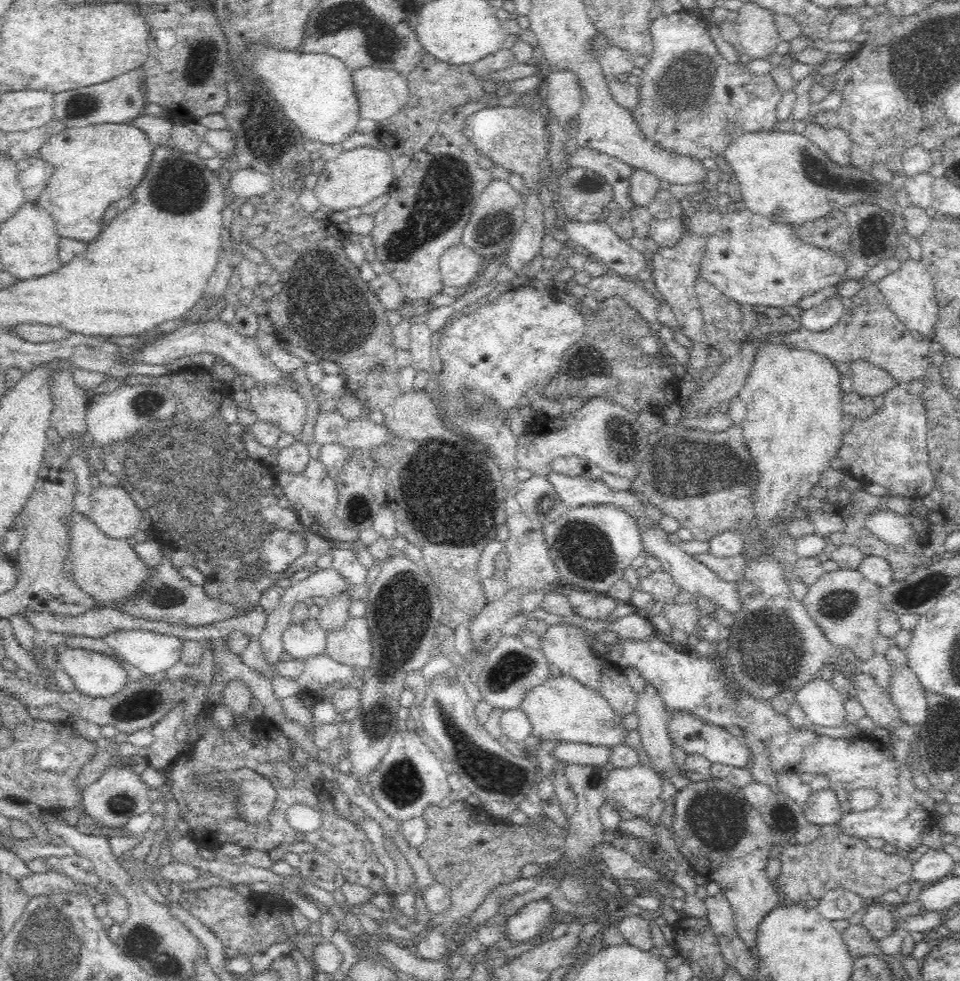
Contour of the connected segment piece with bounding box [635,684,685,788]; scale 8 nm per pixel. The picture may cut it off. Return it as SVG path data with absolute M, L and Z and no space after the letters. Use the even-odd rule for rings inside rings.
M647 684L638 693L635 714L639 718L639 727L644 753L650 761L649 767L654 769L660 779L667 778L676 788L682 788L685 782L676 770L672 759L673 742L669 736L670 713L666 711L658 691Z

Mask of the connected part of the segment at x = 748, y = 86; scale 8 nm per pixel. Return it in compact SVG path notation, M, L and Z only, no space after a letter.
M682 11L670 15L658 15L652 21L650 34L653 40L653 51L648 62L642 66L638 77L638 104L632 110L642 134L659 144L668 152L682 156L691 156L700 161L713 158L720 165L720 172L728 178L731 206L742 200L739 180L725 159L725 148L737 136L756 131L772 131L778 124L777 106L783 93L770 74L751 75L746 69L745 59L730 63L718 52L709 35L709 24L704 19L686 16Z

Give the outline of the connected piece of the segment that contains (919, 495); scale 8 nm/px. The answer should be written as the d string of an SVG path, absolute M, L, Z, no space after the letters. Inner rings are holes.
M897 383L883 394L883 399L882 408L875 410L874 414L854 419L836 456L846 475L865 484L880 484L892 497L922 499L935 485L927 453L924 401L920 394L908 391L908 383Z

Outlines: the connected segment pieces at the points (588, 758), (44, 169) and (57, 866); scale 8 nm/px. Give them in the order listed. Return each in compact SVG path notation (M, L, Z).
M560 742L554 750L552 757L558 762L570 762L581 766L605 766L609 762L611 748L606 746L591 746L590 744L574 744Z
M38 155L15 161L19 183L22 186L25 201L39 202L54 167L44 162Z
M84 855L49 856L44 859L49 870L60 872L83 886L95 887L100 881L92 861Z

